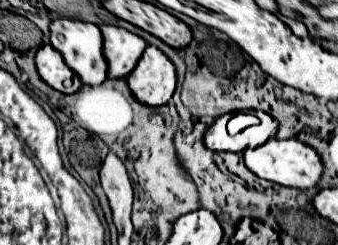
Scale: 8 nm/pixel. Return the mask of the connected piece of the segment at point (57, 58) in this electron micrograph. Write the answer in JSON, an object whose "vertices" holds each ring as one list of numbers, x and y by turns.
{"vertices":[[51,44,39,48,35,64,37,64,39,76,47,84,51,84,51,88,55,88,63,94,73,94,83,86,81,78,77,74,73,74,71,68,67,68,65,60,61,58,61,52,51,48]]}

